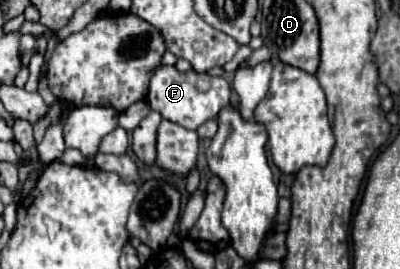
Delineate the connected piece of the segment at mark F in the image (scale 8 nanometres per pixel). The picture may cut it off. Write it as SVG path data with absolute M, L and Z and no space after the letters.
M169 65L155 67L151 71L151 77L149 77L149 93L147 93L147 101L149 101L151 109L159 111L163 115L163 119L179 123L185 129L197 129L205 121L213 119L223 107L229 105L231 85L227 83L225 77L211 77L211 89L209 91L197 91L195 89L197 79L201 79L201 75L195 71L181 73Z

